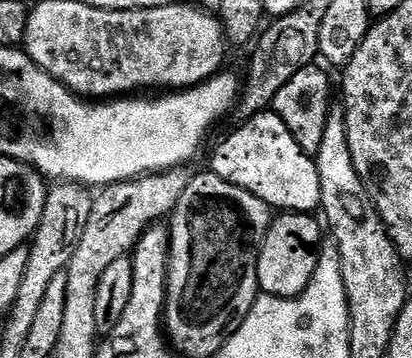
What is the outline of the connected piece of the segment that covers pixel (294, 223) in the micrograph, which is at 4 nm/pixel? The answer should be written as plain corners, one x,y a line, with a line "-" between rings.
280,212
259,247
259,287
269,297
298,297
309,287
317,271
325,229
309,213

